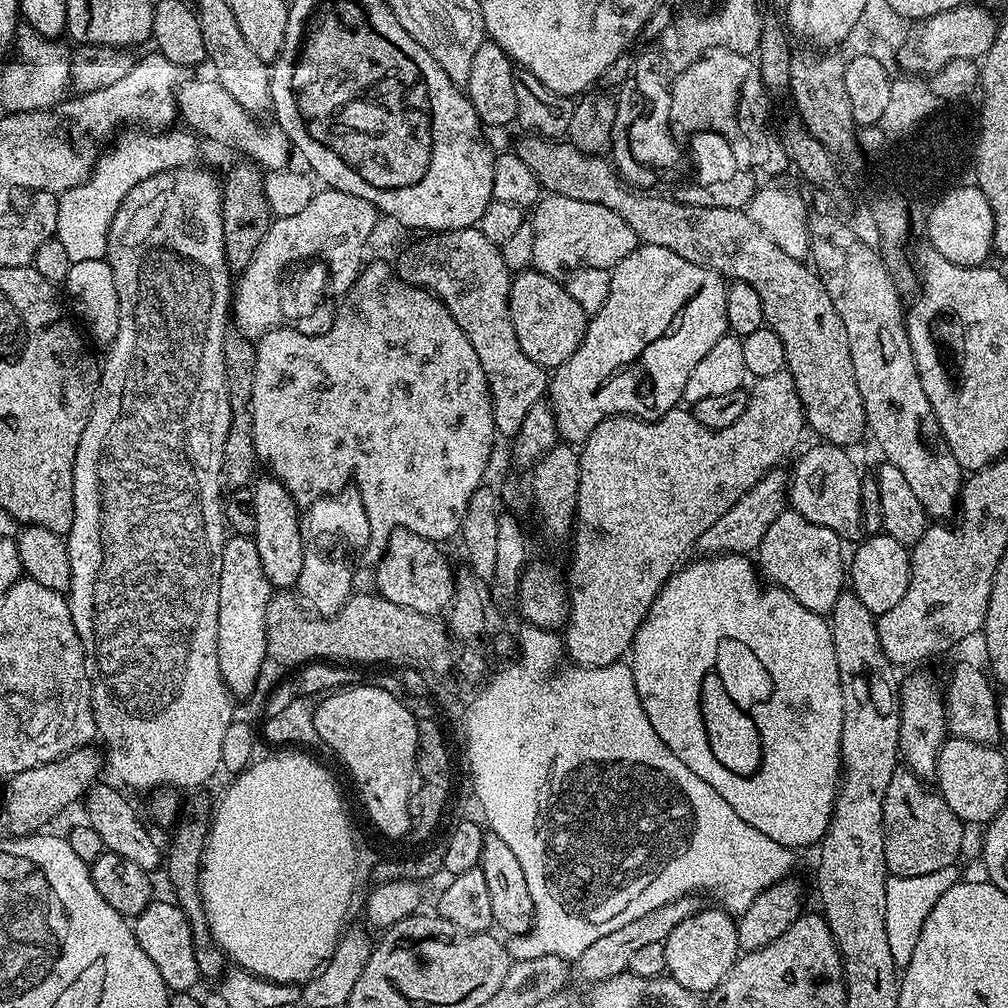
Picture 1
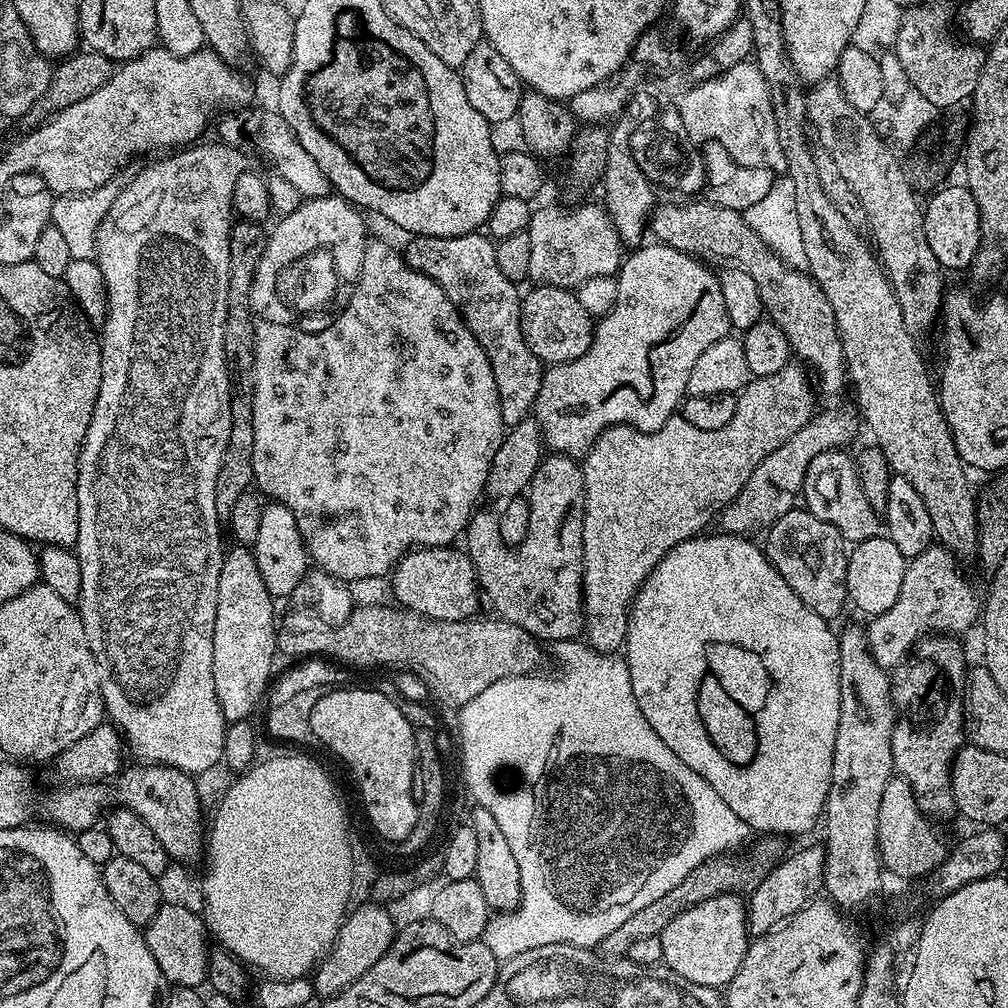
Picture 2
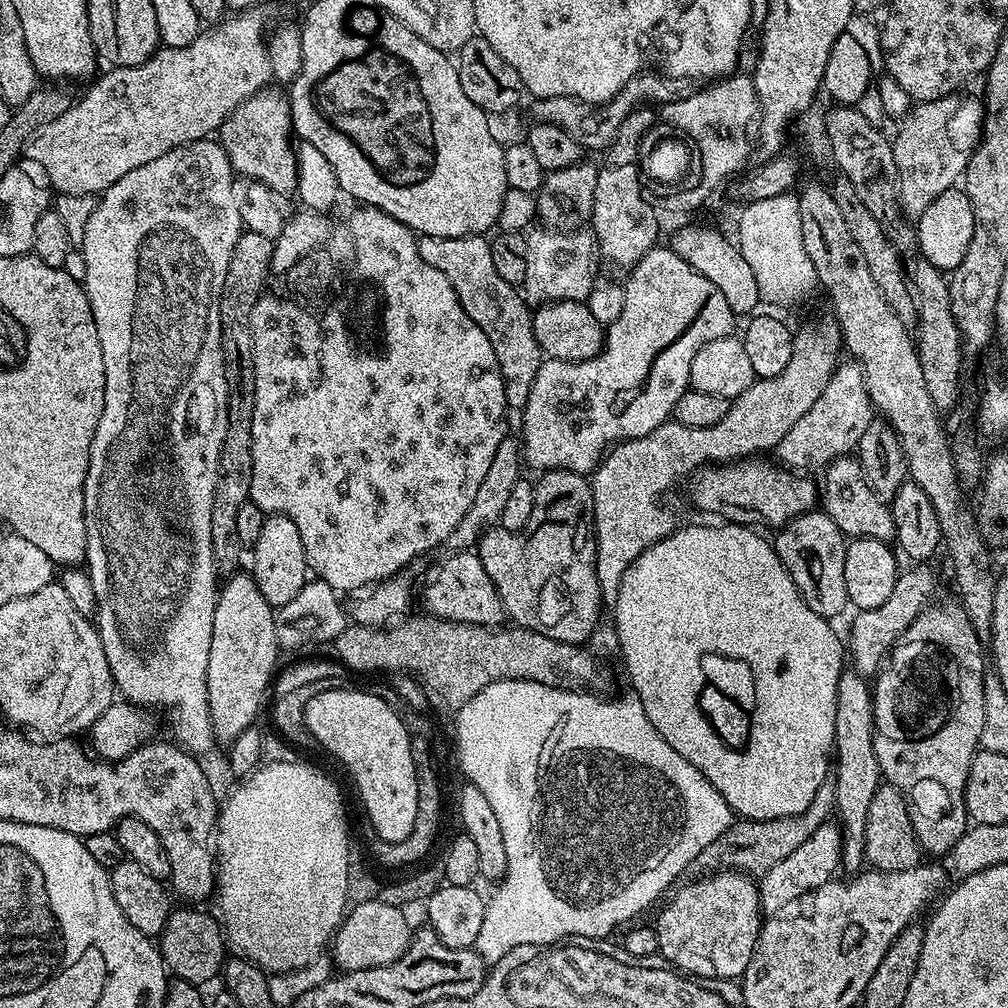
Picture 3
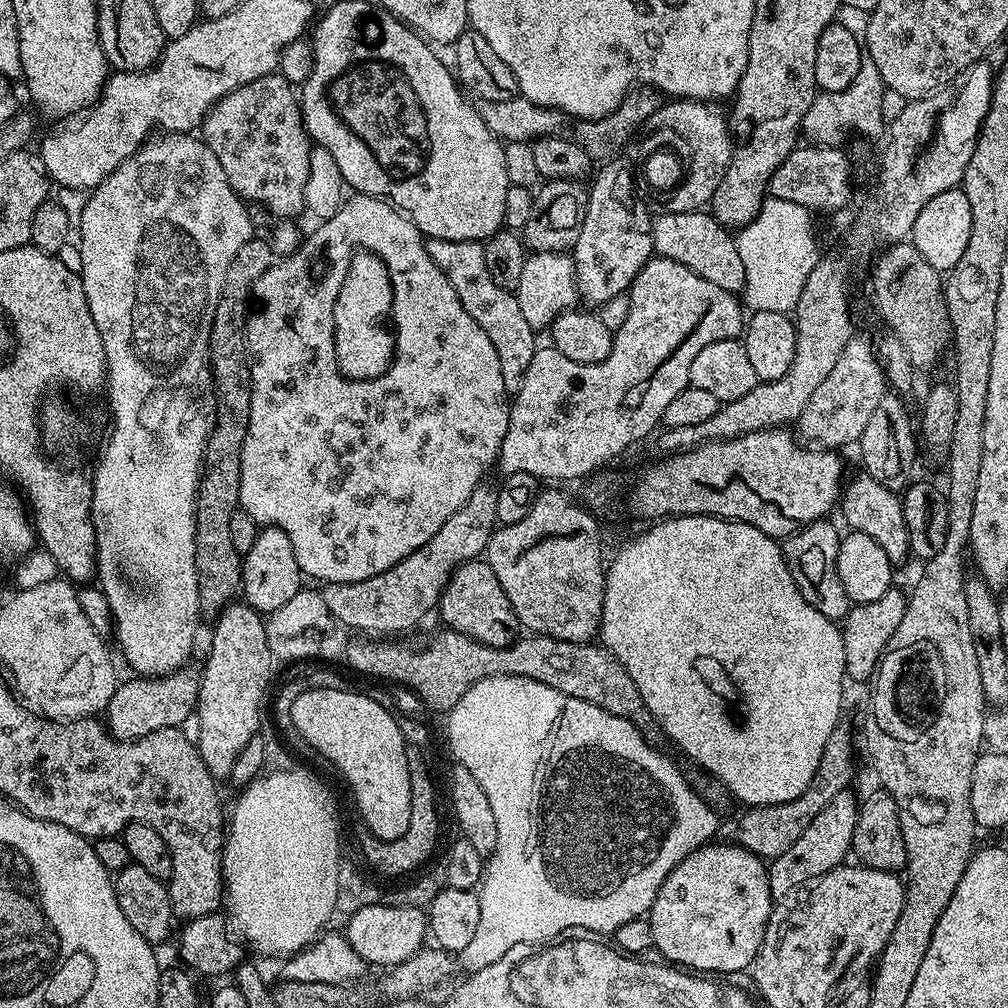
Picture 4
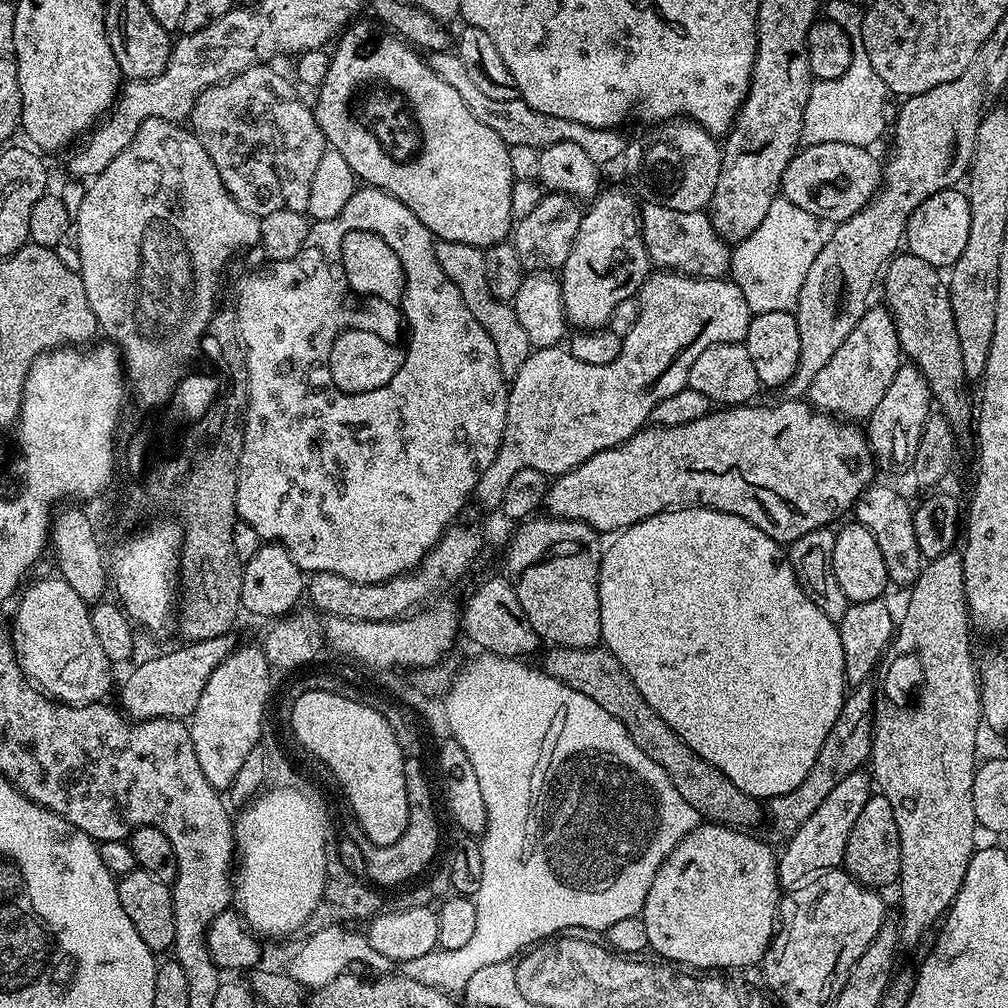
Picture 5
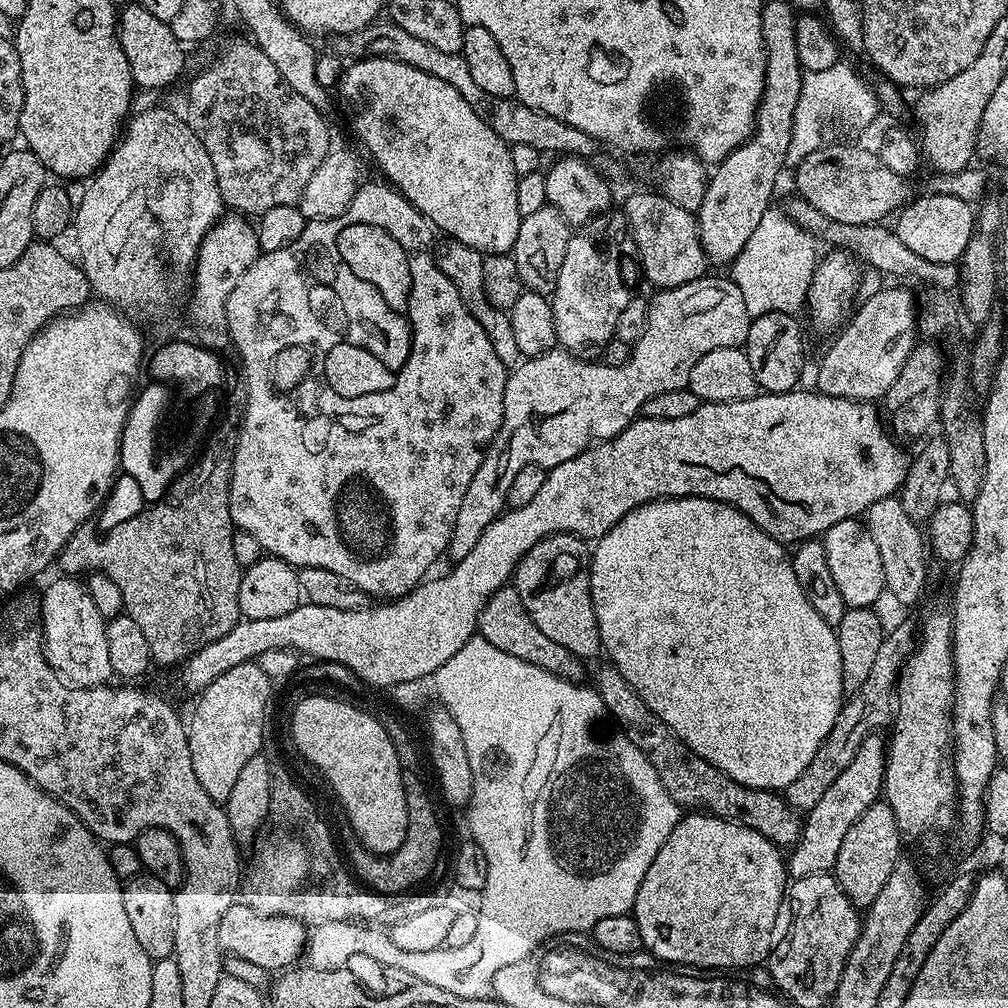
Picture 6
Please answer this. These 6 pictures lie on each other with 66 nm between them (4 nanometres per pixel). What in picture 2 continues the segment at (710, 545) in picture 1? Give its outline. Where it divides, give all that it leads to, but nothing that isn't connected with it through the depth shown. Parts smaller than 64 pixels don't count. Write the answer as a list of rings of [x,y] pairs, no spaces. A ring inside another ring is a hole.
[[[851,407],[849,408],[828,408],[825,412],[817,411],[808,421],[808,424],[802,426],[802,430],[798,430],[798,434],[790,434],[790,438],[786,438],[786,442],[782,442],[782,446],[778,446],[778,450],[774,450],[774,454],[766,454],[766,458],[762,458],[762,462],[758,462],[754,474],[750,474],[746,486],[742,486],[739,494],[725,508],[720,509],[718,513],[719,531],[730,532],[733,536],[756,534],[752,532],[758,531],[759,528],[761,530],[771,528],[774,522],[778,522],[778,518],[782,518],[782,514],[786,514],[791,508],[797,507],[798,497],[804,487],[804,475],[810,466],[810,462],[814,462],[814,458],[818,458],[818,454],[823,452],[835,452],[843,449],[848,446],[844,444],[850,443],[855,438],[858,416]]]

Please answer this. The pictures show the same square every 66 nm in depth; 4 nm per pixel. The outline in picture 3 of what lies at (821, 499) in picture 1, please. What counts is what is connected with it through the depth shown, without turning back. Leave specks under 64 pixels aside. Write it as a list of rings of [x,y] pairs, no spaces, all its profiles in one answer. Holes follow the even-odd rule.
[[[851,455],[839,456],[831,464],[823,469],[824,484],[822,480],[822,510],[842,530],[845,537],[874,538],[885,542],[892,542],[896,539],[894,530],[894,518],[892,517],[891,507],[868,485],[868,479],[864,476],[864,471],[859,459]]]

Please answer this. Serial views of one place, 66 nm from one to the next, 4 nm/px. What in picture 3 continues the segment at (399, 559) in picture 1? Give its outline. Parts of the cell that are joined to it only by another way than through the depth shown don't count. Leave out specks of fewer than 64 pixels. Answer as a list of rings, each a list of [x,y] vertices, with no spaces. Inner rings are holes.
[[[456,550],[440,564],[440,569],[428,580],[424,588],[424,604],[429,613],[439,620],[453,620],[459,624],[477,624],[483,628],[495,628],[506,620],[504,603],[486,574],[479,555],[472,550]]]

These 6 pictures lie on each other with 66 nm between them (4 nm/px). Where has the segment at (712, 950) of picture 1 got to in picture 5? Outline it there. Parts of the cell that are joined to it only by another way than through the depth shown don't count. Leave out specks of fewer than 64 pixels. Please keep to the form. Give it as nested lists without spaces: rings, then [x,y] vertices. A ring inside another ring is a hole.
[[[702,822],[693,832],[686,834],[686,838],[682,838],[682,842],[678,842],[678,846],[674,846],[674,850],[666,858],[666,862],[662,862],[658,874],[654,874],[654,882],[650,882],[650,894],[646,894],[646,902],[642,913],[642,919],[646,926],[648,948],[657,957],[670,960],[673,964],[687,966],[692,970],[728,970],[724,968],[739,970],[752,965],[759,965],[763,961],[764,951],[771,944],[772,937],[778,927],[782,889],[780,879],[776,873],[777,853],[775,851],[772,853],[770,845],[763,844],[758,837],[752,835],[756,834],[749,834],[739,828],[729,828],[726,824]]]

